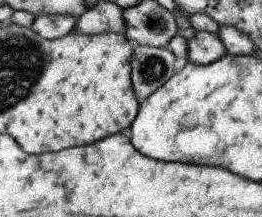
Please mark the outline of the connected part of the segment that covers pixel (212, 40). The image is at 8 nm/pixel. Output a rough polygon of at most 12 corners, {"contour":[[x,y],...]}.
{"contour":[[196,31],[184,63],[209,65],[227,54],[220,37]]}

